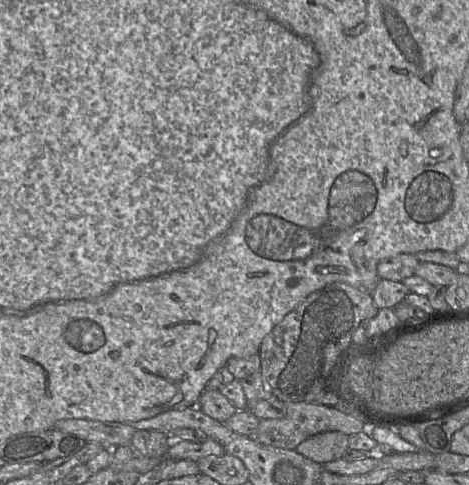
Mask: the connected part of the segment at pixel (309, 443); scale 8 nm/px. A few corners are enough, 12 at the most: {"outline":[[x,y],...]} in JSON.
{"outline":[[322,432],[302,441],[295,450],[314,462],[342,459],[348,435]]}

